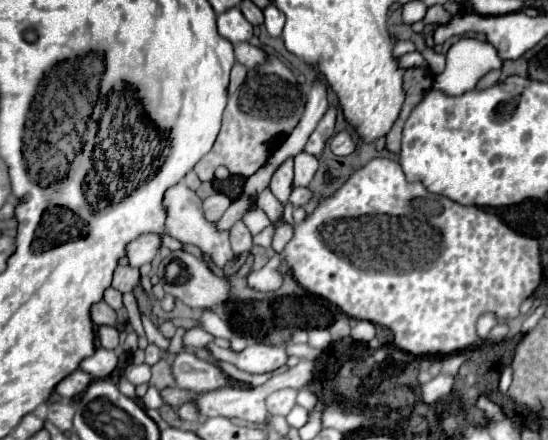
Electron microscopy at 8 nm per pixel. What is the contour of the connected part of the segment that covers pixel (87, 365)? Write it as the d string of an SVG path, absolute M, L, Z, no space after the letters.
M98 346L96 352L80 364L80 368L84 372L88 372L92 378L108 378L114 372L116 366L118 366L116 352L114 350L106 350L102 346Z

